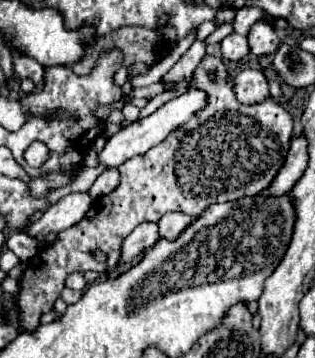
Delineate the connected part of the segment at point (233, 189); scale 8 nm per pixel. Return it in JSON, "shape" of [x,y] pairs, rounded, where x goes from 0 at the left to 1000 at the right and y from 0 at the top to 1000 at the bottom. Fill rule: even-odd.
{"shape":[[[651,156],[625,184],[606,246],[657,257],[657,296],[625,313],[587,352],[543,369],[511,402],[467,419],[454,436],[422,436],[403,458],[378,464],[384,514],[352,542],[308,553],[270,609],[187,648],[168,687],[124,704],[73,760],[60,866],[67,916],[111,922],[124,888],[162,872],[168,844],[206,804],[206,777],[225,760],[352,760],[378,737],[378,704],[390,670],[448,620],[498,620],[524,592],[581,592],[594,603],[632,603],[663,570],[727,564],[771,547],[810,547],[854,525],[879,492],[898,447],[917,425],[930,330],[867,274],[822,291],[759,291],[740,246],[714,229],[721,184],[702,162]],[[727,358],[746,358],[752,380],[727,380]],[[321,693],[346,726],[333,737],[295,721],[295,698]]]}

